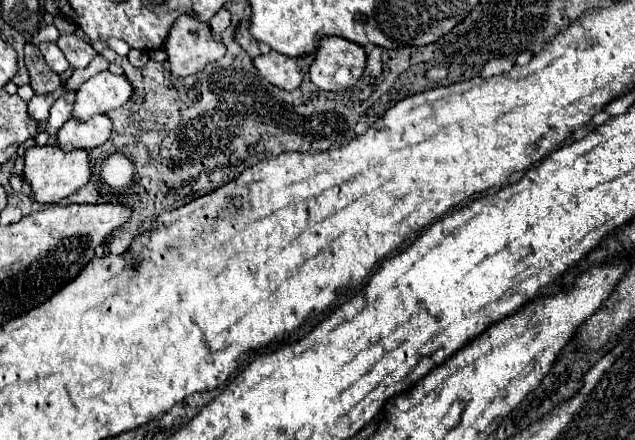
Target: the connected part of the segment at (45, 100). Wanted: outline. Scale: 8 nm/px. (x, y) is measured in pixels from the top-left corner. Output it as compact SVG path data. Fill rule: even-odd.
M60 86L56 92L46 94L46 96L34 96L28 104L28 116L36 122L46 122L48 120L48 112L52 108L52 104L64 94L64 88Z

